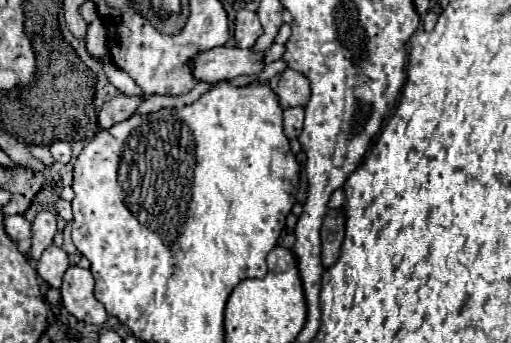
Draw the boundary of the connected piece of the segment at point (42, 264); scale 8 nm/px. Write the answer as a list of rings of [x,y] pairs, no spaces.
[[[50,246],[42,252],[42,258],[38,260],[36,270],[52,288],[60,288],[62,276],[68,270],[68,266],[70,266],[68,254],[58,246]]]

